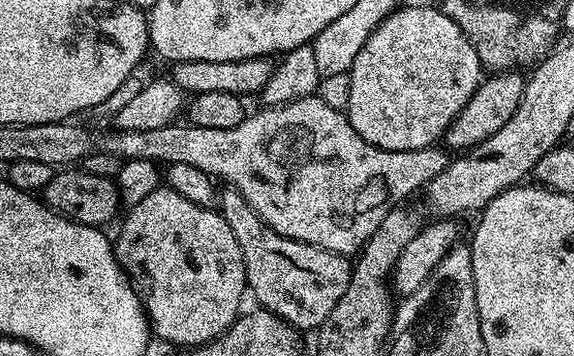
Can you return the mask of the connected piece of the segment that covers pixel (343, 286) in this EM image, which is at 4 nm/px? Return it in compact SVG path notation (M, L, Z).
M231 186L219 193L218 211L226 226L230 226L234 238L238 238L248 279L246 288L250 296L260 303L257 305L263 311L282 318L291 328L319 329L326 322L330 310L338 306L338 298L346 294L353 261L337 252L278 234L278 230L266 226L266 222L258 218L250 202L246 202L246 198Z

